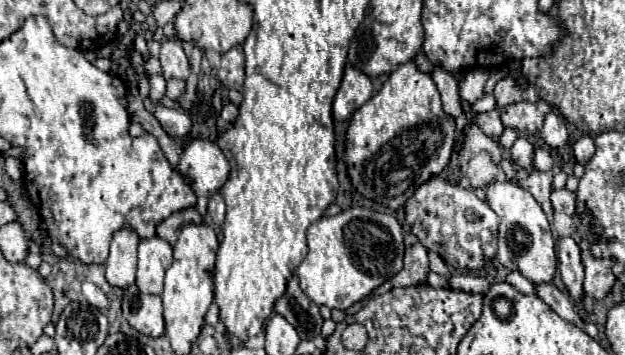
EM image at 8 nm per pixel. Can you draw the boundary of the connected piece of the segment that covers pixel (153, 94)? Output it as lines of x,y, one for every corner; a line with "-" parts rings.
152,74
150,76
150,100
152,100
152,104
160,104
164,92
166,92
166,80
158,74

